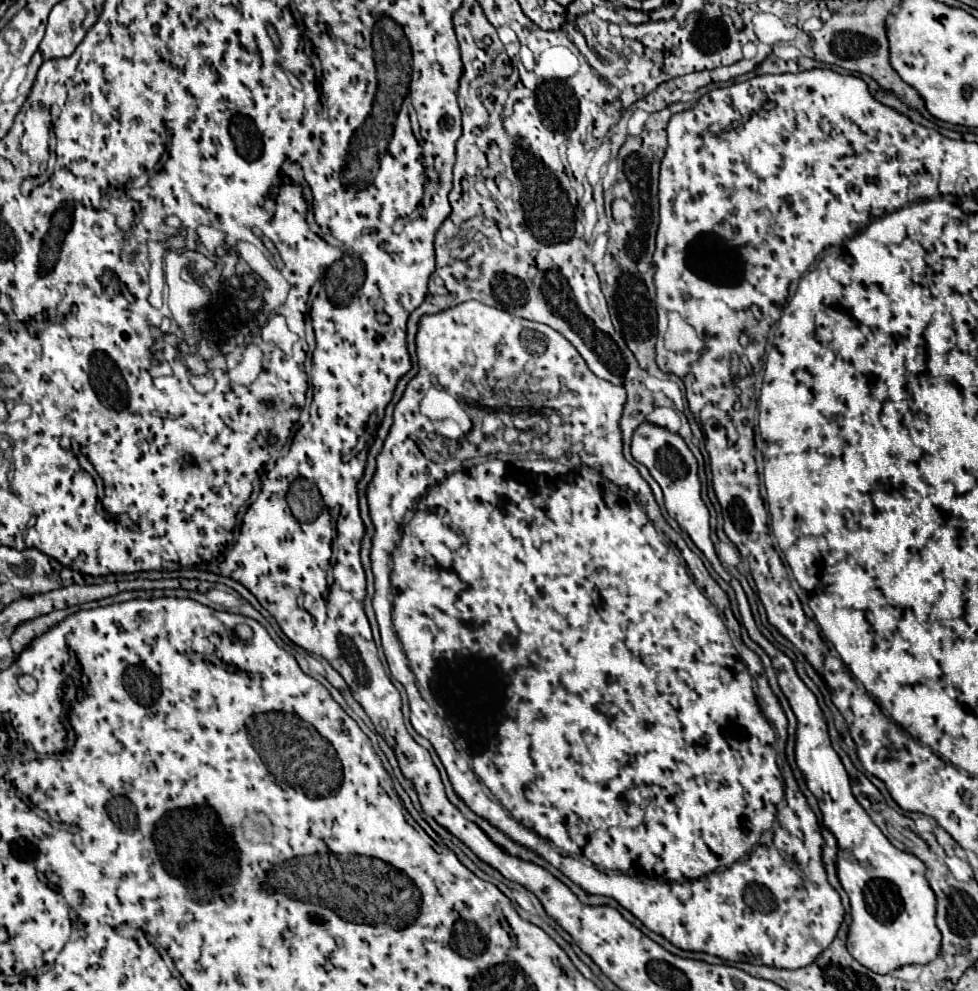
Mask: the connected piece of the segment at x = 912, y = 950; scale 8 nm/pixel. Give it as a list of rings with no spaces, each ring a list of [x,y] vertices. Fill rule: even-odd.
[[[734,588],[738,598],[738,610],[744,628],[750,638],[770,656],[772,666],[778,672],[778,684],[788,698],[796,718],[796,764],[806,776],[810,792],[820,798],[824,826],[838,840],[838,878],[846,890],[852,906],[852,926],[846,940],[848,952],[868,970],[876,974],[888,974],[904,964],[928,964],[940,952],[940,930],[936,928],[936,896],[924,876],[926,866],[916,856],[894,848],[870,816],[856,804],[850,790],[848,774],[834,752],[826,728],[824,714],[816,702],[816,696],[804,686],[792,660],[774,648],[756,628],[746,594],[742,588]]]

